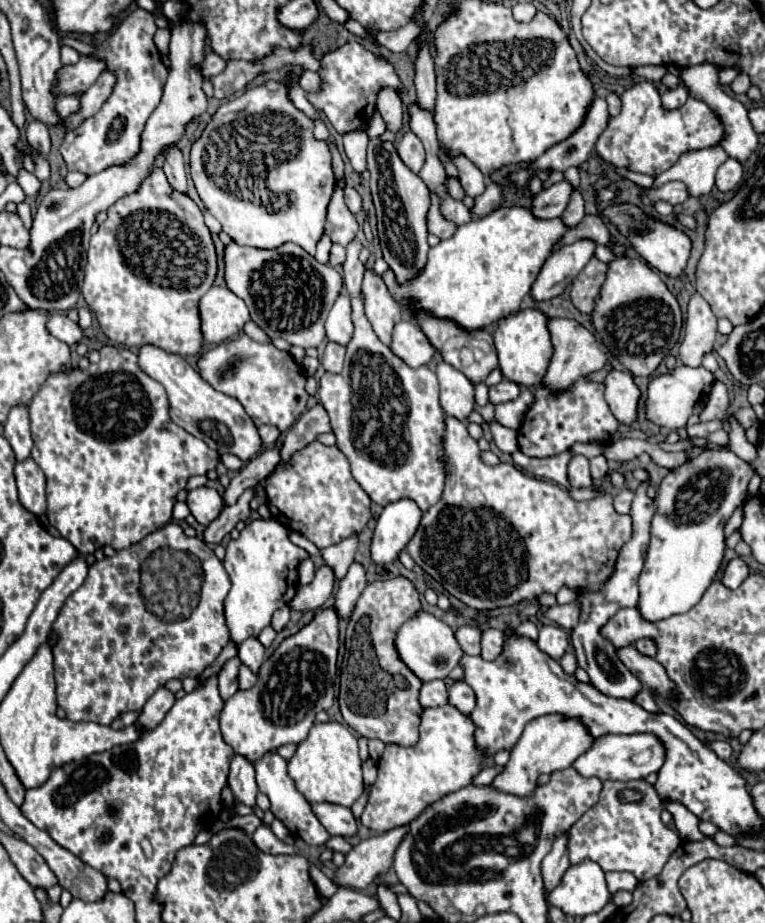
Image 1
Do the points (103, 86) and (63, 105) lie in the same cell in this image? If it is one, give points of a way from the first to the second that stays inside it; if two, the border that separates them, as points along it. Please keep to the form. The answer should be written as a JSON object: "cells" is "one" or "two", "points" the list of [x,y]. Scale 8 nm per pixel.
{"cells":"two","points":[[65,119],[69,115],[74,115],[76,112],[80,111],[80,96]]}

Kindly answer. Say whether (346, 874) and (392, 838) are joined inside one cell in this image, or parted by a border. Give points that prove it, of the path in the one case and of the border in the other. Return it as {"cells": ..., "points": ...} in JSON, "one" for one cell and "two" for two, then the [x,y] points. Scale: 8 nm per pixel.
{"cells":"one","points":[[365,863]]}

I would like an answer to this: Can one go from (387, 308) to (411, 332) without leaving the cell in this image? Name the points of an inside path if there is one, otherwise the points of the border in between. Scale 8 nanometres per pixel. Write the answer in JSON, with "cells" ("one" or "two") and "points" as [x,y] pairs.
{"cells":"two","points":[[390,347],[392,345],[392,332],[395,328],[395,325],[399,323],[399,321],[402,321],[402,318],[406,317]]}

